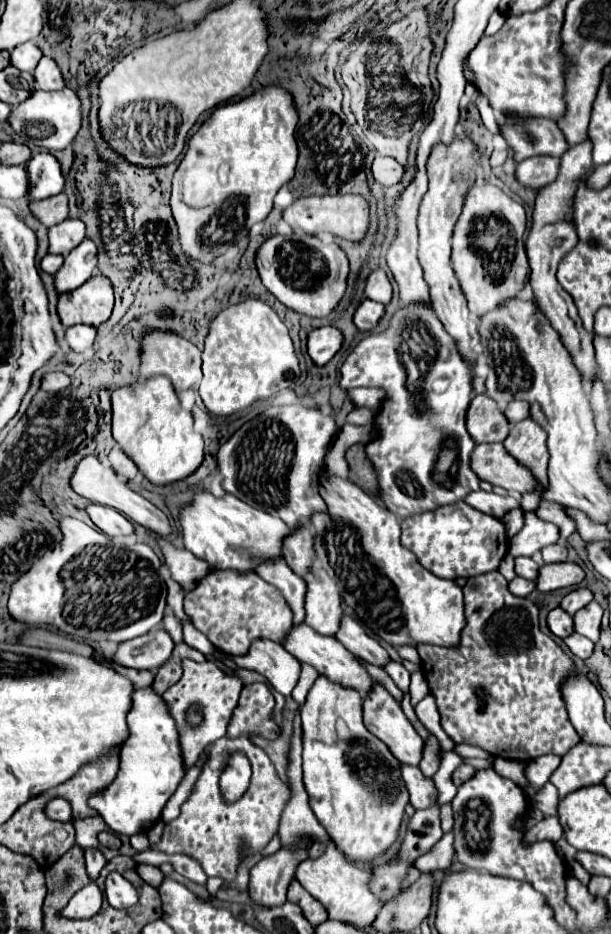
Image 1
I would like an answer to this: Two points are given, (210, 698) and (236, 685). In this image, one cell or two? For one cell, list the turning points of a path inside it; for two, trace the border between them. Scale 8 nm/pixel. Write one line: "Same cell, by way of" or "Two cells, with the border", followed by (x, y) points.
Same cell, by way of (231, 688)

